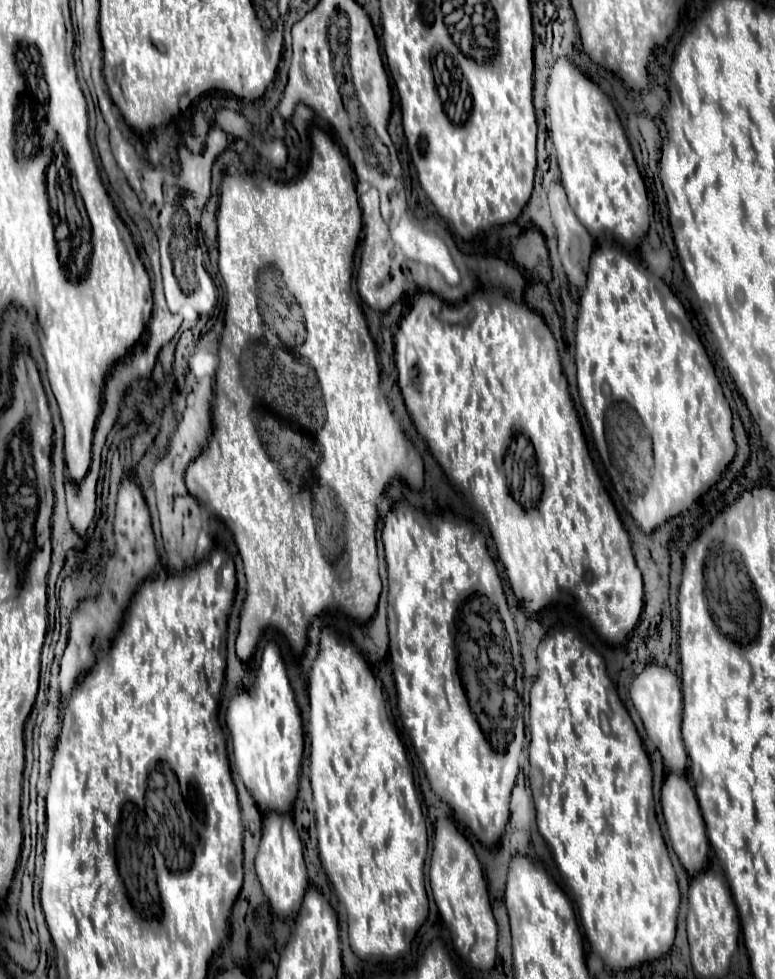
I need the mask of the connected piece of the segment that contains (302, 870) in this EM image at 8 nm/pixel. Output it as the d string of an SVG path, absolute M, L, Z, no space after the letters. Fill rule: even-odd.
M266 813L262 823L262 841L256 853L256 875L260 879L262 891L270 901L272 911L278 917L290 917L298 913L302 897L308 889L308 875L304 863L304 845L294 825L292 815L284 813Z

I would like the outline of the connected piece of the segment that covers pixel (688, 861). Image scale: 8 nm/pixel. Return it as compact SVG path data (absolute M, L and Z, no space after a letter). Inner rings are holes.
M668 773L662 785L662 813L664 813L664 823L672 841L672 847L680 859L680 863L684 865L684 869L688 871L688 875L698 873L706 859L708 859L708 851L710 851L710 841L706 837L706 825L702 819L702 813L698 809L698 799L696 793L688 781L688 777L684 773Z

